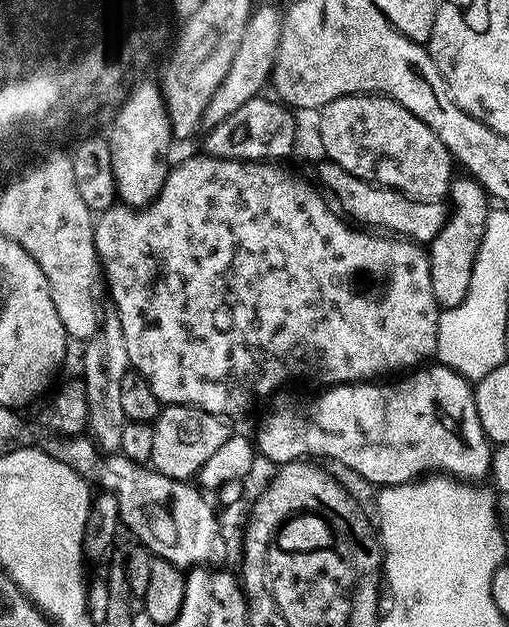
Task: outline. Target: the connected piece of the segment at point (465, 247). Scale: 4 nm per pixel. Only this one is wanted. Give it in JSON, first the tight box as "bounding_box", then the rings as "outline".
{"bounding_box":[428,175,491,309],"outline":[[[461,175],[449,186],[448,200],[453,200],[453,209],[448,210],[443,231],[428,242],[429,266],[431,267],[431,291],[441,309],[459,307],[467,299],[471,287],[471,271],[475,267],[475,255],[479,243],[483,243],[483,227],[487,227],[487,215],[491,208],[485,188],[468,175]]]}

